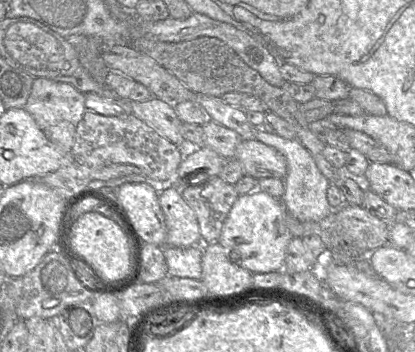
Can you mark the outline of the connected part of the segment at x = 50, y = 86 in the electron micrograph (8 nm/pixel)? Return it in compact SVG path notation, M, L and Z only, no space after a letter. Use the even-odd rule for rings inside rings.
M44 77L34 79L24 108L42 129L60 121L77 125L86 111L83 93L69 83Z

